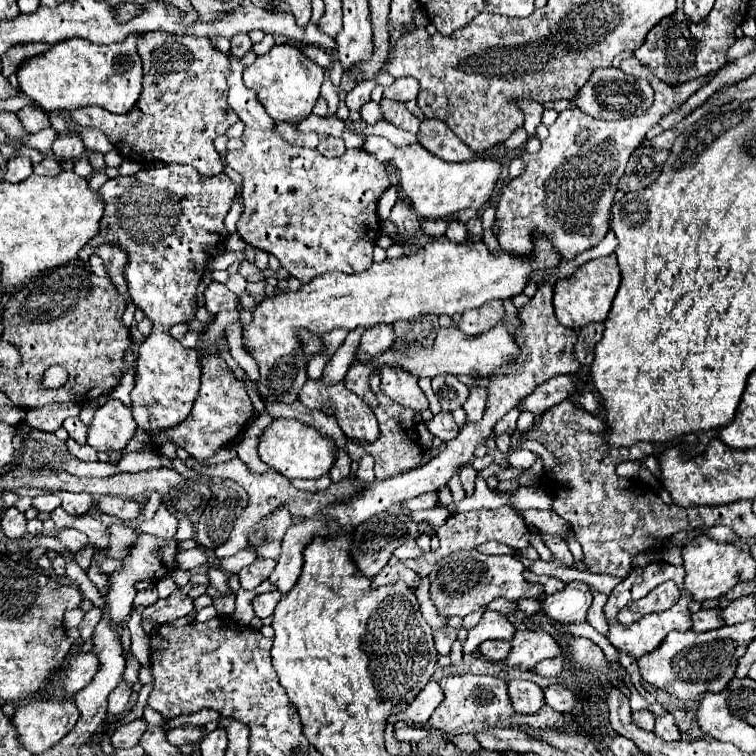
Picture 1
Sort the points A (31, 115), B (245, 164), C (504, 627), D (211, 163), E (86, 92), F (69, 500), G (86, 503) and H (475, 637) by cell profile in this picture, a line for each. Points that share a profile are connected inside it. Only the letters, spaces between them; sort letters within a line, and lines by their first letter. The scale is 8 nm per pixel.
A
B
C H
D
E
F G

